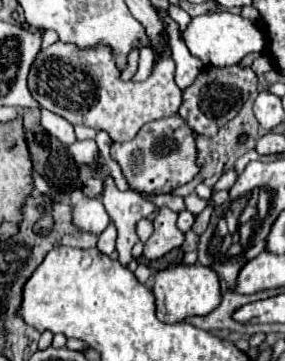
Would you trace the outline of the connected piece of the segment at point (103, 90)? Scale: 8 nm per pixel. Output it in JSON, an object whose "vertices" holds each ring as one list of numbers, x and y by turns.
{"vertices":[[57,41,37,53,29,73,29,89,41,109,61,115,71,125,77,125,77,117,83,117,83,125,107,131,113,141,129,141,145,123,179,111,183,91,175,85,173,75,175,63,167,57,153,63,153,71,145,81,121,81,117,79,115,57,105,45,79,49,77,45]]}

